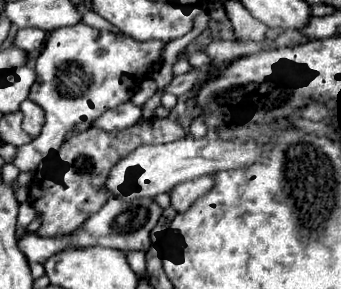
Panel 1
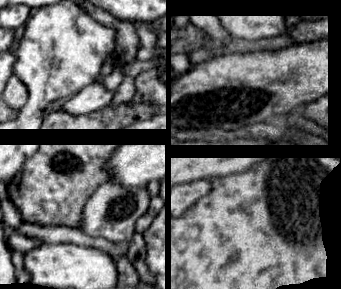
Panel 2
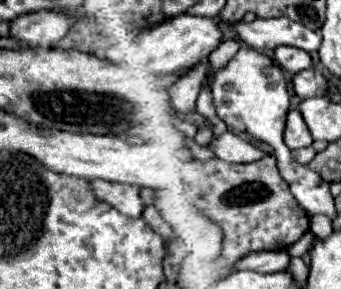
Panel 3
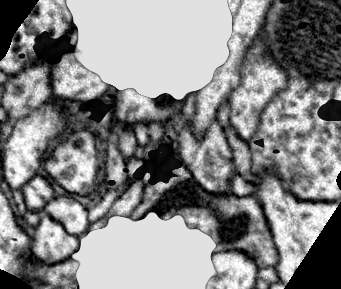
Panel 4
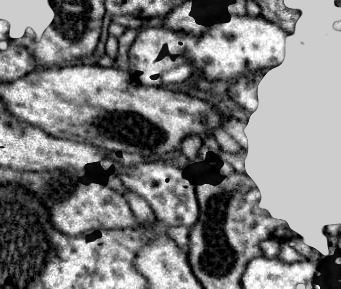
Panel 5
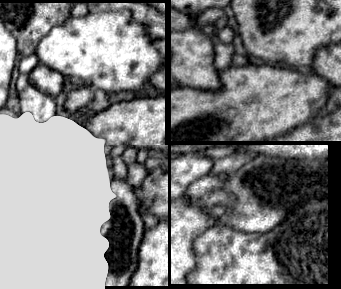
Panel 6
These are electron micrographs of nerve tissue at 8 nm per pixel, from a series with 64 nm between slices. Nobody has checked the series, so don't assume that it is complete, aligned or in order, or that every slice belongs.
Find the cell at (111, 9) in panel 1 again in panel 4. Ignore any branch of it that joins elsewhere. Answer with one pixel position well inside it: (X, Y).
(84, 74)

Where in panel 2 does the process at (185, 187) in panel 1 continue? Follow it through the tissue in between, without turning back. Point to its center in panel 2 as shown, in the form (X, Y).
(179, 200)

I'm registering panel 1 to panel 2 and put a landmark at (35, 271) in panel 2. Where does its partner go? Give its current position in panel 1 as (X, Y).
(50, 276)

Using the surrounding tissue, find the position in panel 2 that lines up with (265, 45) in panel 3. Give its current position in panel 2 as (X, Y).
(45, 2)

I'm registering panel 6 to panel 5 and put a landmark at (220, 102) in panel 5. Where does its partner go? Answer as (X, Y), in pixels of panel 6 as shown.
(114, 105)

